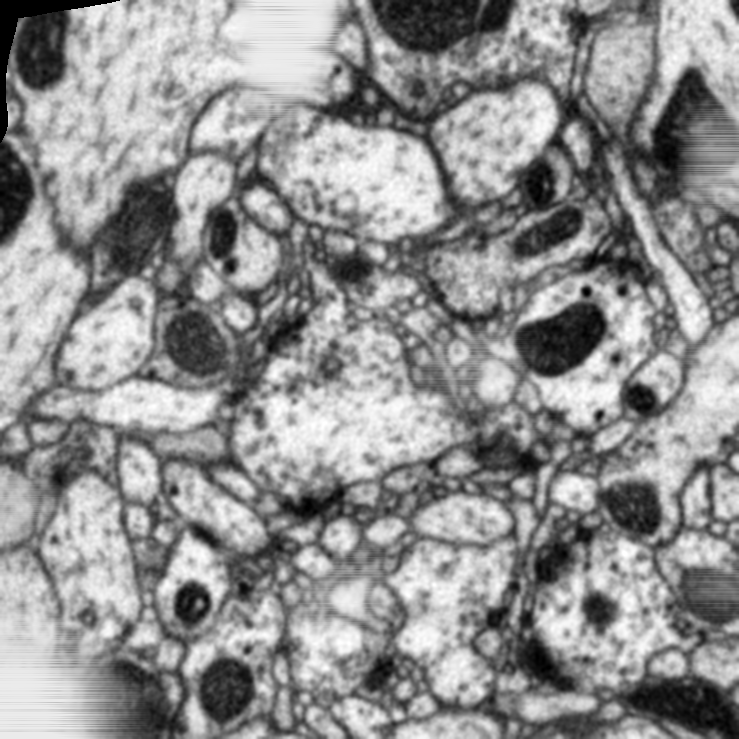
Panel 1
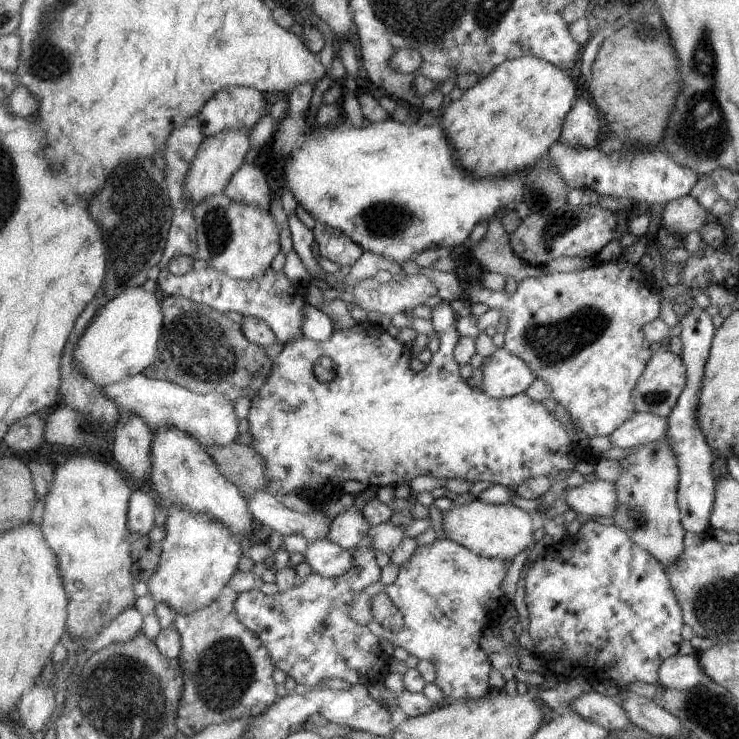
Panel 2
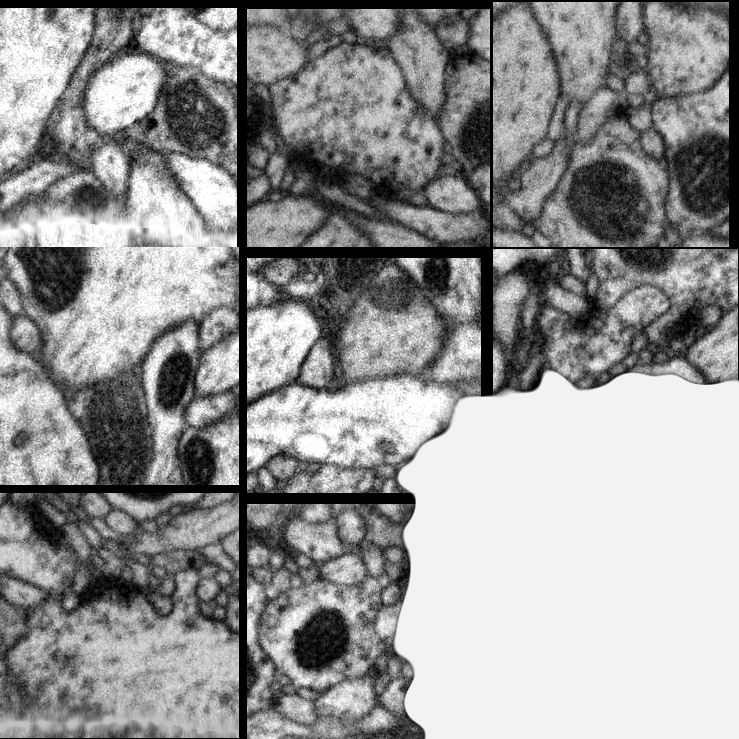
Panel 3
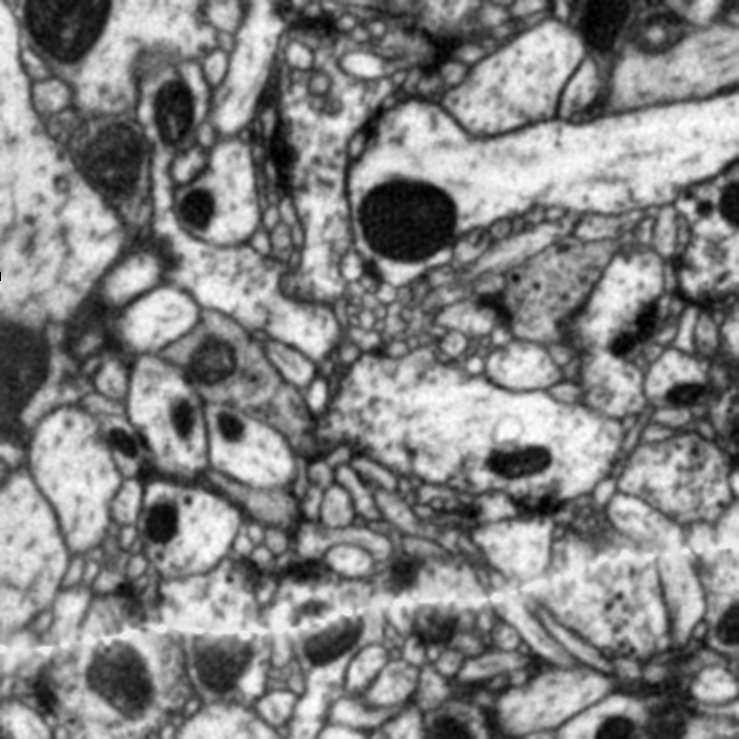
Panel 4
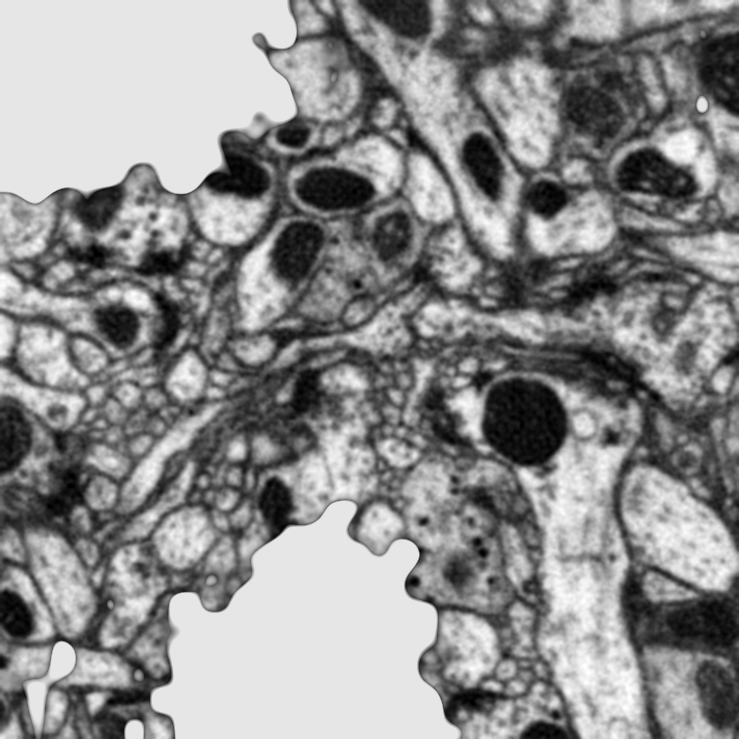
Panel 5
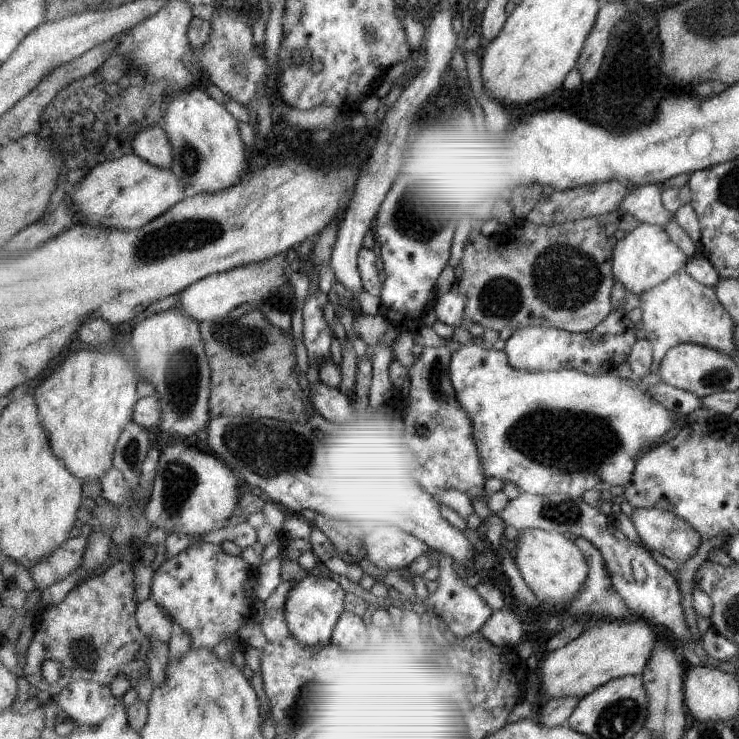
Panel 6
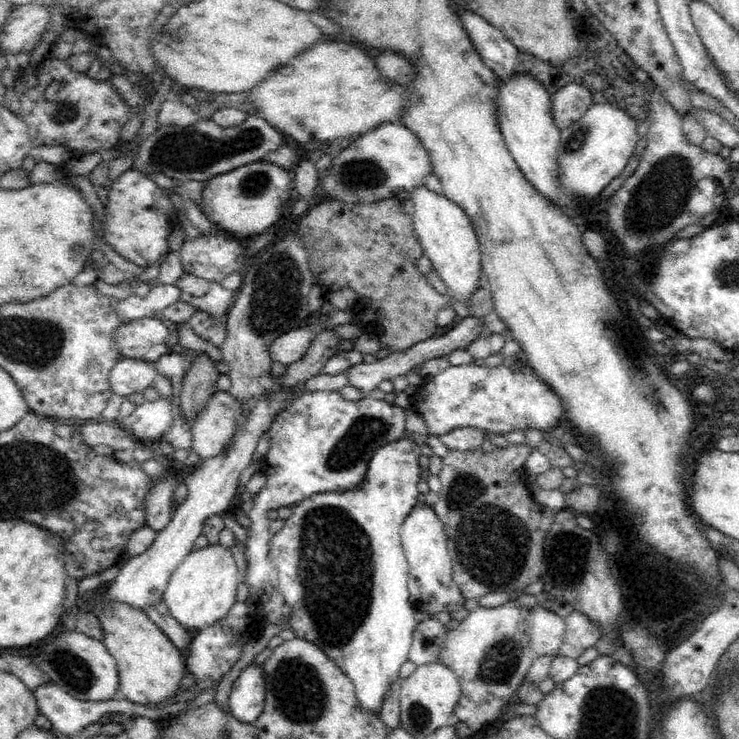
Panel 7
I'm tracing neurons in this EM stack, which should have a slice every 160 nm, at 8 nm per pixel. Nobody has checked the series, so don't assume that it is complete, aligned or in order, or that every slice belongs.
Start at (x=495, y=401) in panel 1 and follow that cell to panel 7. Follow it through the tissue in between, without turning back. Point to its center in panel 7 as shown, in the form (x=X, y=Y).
(x=431, y=590)

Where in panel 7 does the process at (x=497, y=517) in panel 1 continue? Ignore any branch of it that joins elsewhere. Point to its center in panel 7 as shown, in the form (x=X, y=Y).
(x=202, y=593)

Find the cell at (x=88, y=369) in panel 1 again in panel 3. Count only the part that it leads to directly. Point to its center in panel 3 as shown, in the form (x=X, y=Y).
(x=127, y=90)

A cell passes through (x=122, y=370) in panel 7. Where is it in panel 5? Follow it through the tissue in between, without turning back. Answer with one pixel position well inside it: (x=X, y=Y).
(x=87, y=356)

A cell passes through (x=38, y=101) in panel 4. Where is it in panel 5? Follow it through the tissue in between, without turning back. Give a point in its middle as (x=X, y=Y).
(x=646, y=69)

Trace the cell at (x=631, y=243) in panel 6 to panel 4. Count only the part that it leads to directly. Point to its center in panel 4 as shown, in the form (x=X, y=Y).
(x=621, y=310)

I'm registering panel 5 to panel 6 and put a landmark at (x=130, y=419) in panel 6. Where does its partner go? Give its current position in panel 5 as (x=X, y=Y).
(x=320, y=130)

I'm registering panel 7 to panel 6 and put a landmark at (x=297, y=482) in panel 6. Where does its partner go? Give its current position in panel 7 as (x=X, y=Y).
(x=248, y=314)

